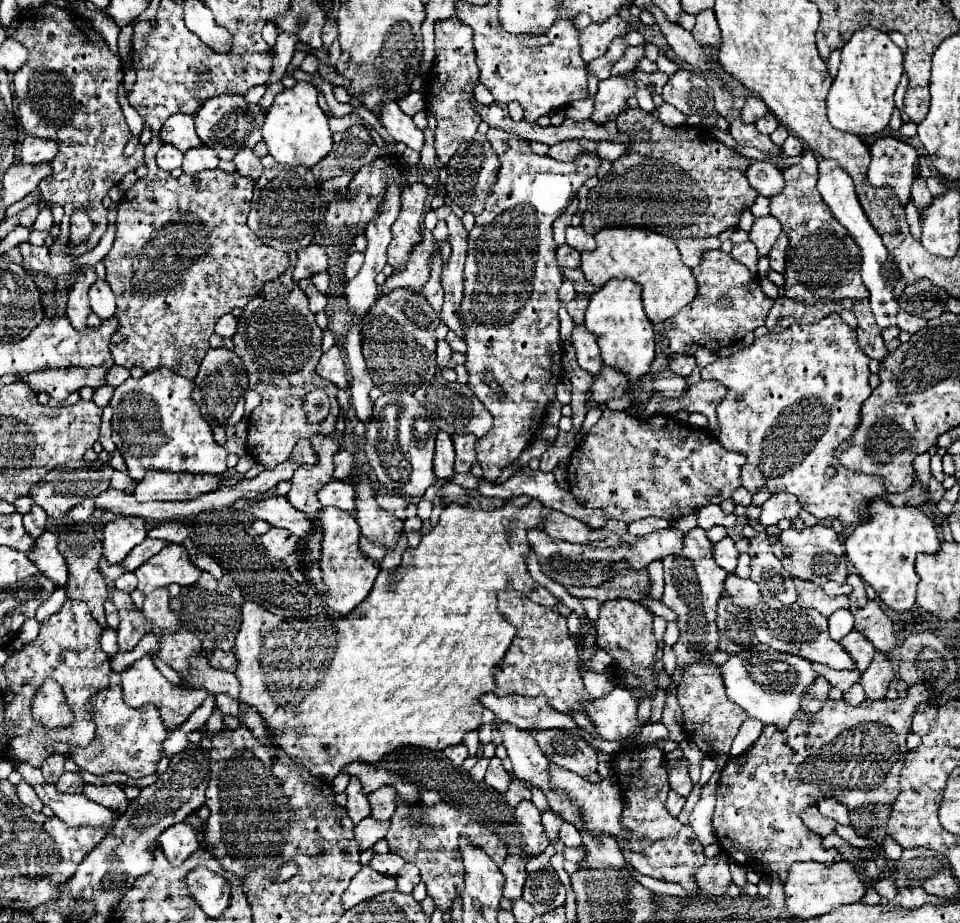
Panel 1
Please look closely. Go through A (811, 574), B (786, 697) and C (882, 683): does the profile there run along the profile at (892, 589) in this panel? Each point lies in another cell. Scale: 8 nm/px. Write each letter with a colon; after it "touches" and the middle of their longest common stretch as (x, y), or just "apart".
A: touches (845, 556)
B: apart
C: apart

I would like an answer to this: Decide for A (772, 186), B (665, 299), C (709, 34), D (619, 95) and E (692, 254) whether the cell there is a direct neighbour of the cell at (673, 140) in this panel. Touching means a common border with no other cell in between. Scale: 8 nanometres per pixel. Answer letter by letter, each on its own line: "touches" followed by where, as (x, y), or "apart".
A: touches (748, 181)
B: touches (638, 227)
C: apart
D: touches (620, 113)
E: touches (696, 237)

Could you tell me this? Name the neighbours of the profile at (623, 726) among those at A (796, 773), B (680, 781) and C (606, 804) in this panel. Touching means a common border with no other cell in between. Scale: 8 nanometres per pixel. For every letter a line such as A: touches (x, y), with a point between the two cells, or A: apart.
A: apart
B: apart
C: apart

